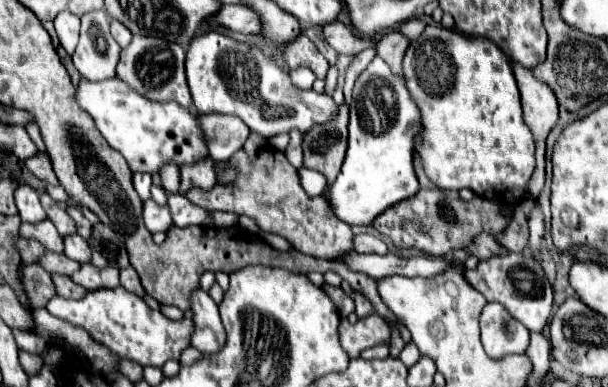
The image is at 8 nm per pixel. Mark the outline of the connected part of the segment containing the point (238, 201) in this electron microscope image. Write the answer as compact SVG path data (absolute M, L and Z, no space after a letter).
M265 148L257 154L255 162L249 162L245 150L239 150L233 160L239 166L239 176L229 186L215 184L213 190L189 190L185 196L211 212L235 212L245 214L257 222L263 232L283 236L295 250L301 254L323 258L323 260L341 260L337 254L353 250L353 230L337 218L329 218L329 206L323 196L309 198L299 184L297 170L289 164L285 154Z

